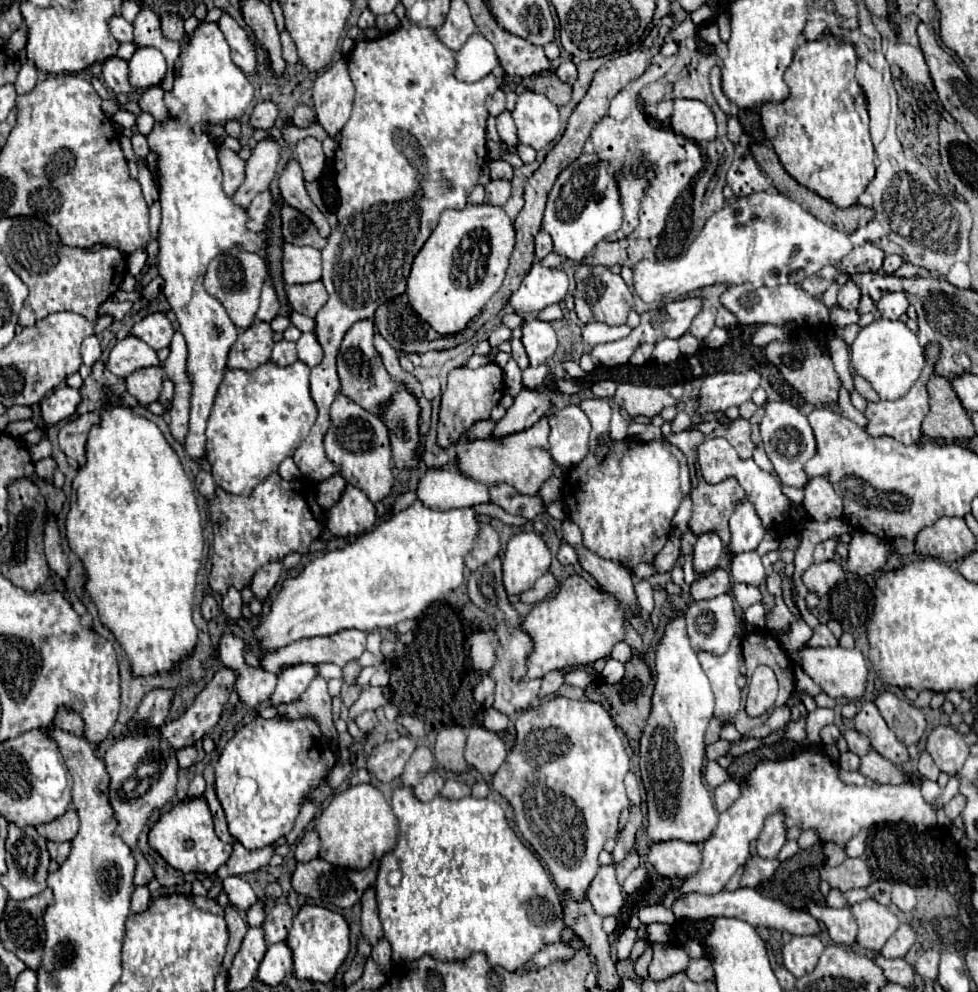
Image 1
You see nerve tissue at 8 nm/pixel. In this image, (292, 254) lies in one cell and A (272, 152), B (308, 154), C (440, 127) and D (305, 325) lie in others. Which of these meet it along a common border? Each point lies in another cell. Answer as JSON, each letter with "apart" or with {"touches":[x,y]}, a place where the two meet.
{"A":"apart","B":"apart","C":{"touches":[321,265]},"D":"apart"}

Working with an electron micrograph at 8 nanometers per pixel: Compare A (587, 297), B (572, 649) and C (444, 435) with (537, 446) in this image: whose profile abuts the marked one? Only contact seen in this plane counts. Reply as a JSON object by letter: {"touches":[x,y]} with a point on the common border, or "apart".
{"A":"apart","B":"apart","C":{"touches":[458,438]}}

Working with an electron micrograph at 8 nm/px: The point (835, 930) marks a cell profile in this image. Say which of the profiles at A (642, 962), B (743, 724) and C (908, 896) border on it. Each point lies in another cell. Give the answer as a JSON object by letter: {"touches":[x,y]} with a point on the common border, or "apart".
{"A":"apart","B":"apart","C":"apart"}

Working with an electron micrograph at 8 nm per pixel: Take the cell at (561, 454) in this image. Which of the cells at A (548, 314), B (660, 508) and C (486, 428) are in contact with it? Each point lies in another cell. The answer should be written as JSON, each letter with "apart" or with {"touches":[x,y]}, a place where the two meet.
{"A":"apart","B":{"touches":[589,436]},"C":"apart"}

